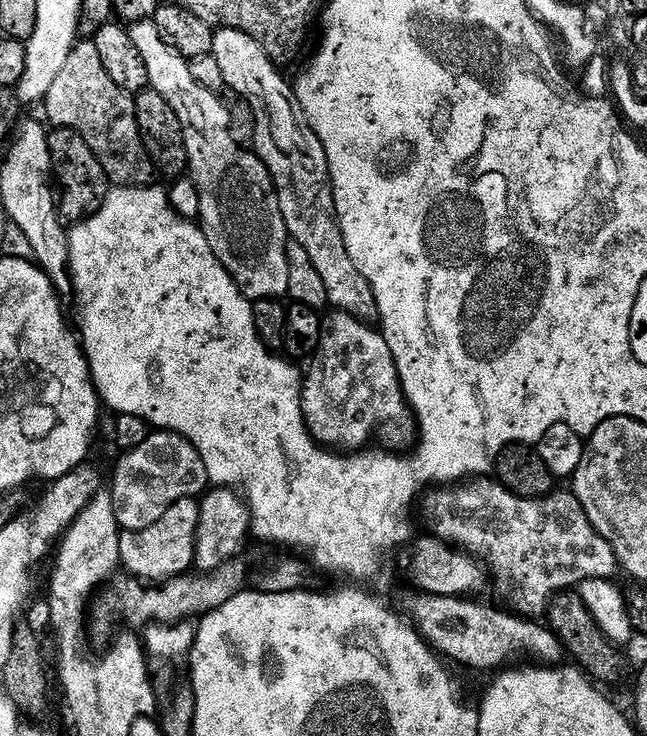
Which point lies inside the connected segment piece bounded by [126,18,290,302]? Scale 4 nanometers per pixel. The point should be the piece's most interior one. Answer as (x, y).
(240, 216)

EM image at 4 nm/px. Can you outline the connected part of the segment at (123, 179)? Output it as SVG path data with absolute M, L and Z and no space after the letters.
M84 38L77 43L70 58L66 58L62 70L58 70L58 76L54 78L42 101L44 112L48 115L47 123L77 132L88 143L90 150L94 150L107 179L113 185L122 188L134 188L134 182L146 182L151 185L153 180L144 178L150 177L150 163L148 174L144 174L140 162L128 162L128 144L122 144L122 138L126 142L128 116L122 116L122 120L114 120L120 116L120 110L122 114L128 112L128 103L134 98L126 98L126 95L122 98L118 90L114 90L118 82L110 82L112 75L107 70L102 70L103 64L95 39Z

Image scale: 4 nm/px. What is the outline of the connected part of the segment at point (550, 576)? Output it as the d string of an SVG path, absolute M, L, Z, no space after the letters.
M553 491L538 500L527 500L524 496L516 496L510 492L509 502L498 506L498 526L494 542L498 544L497 562L507 562L509 566L516 566L520 572L532 572L542 584L551 590L572 590L584 580L612 580L618 572L616 555L612 545L604 536L600 536L586 518L586 510L578 502L578 498L571 491Z

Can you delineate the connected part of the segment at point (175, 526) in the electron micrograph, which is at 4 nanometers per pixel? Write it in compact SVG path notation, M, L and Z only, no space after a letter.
M195 499L179 500L146 530L121 531L118 536L120 563L128 576L140 580L168 582L185 575L191 569L196 557L196 531L200 525L200 504Z

